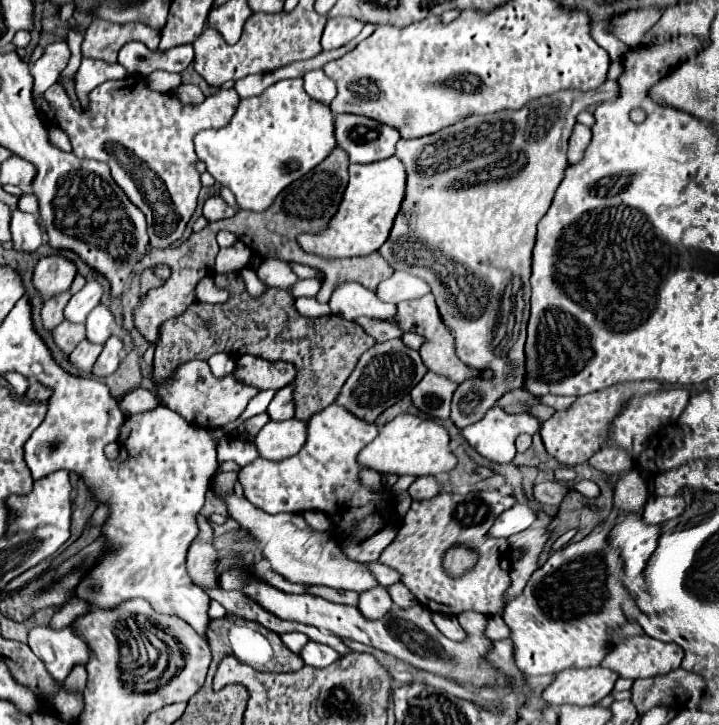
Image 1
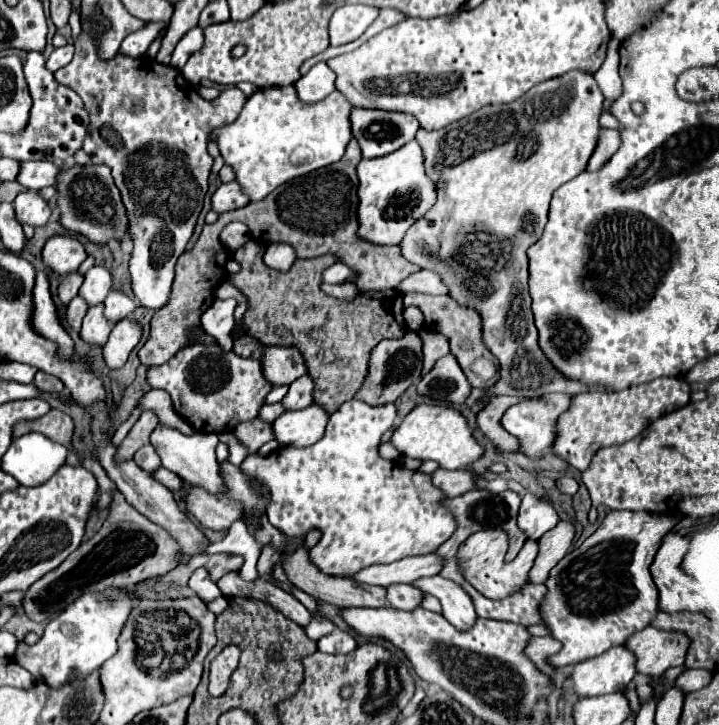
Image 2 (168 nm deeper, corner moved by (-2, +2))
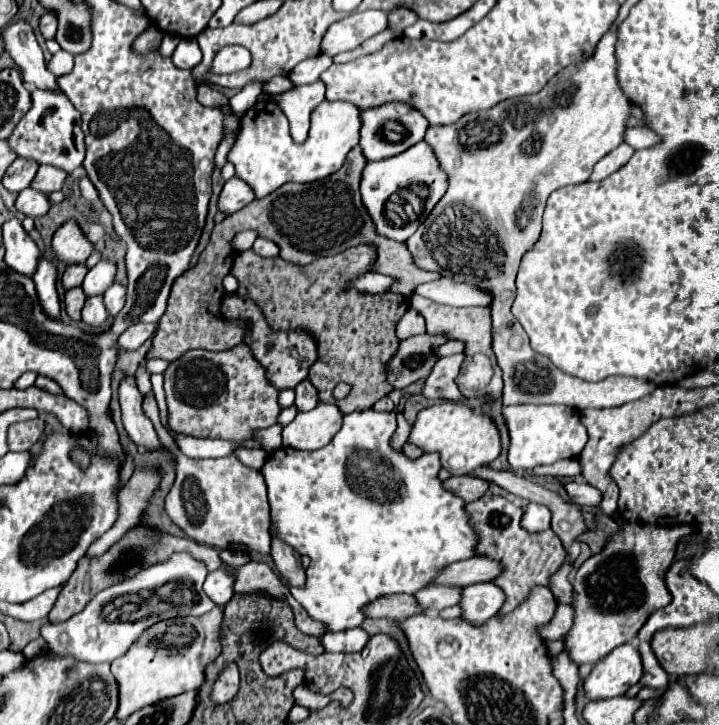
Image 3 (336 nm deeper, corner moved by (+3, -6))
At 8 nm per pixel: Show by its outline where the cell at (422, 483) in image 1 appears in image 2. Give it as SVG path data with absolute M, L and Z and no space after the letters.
M437 469L433 473L433 485L439 487L447 497L459 497L471 491L475 487L475 481L469 469L457 469L457 471Z

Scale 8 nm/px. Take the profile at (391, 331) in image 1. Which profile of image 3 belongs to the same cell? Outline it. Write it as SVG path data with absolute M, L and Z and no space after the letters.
M258 237L254 241L254 247L252 247L260 257L278 257L280 255L280 247L274 243L274 241L268 241L268 239L262 239Z

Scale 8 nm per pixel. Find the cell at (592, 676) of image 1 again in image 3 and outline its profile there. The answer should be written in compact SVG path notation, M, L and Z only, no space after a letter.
M634 643L616 647L604 659L600 659L582 687L588 699L612 699L624 695L642 677L642 661Z

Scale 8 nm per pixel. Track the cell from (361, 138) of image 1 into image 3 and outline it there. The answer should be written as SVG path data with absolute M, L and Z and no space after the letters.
M388 103L376 109L362 111L360 119L362 119L360 147L368 161L382 161L406 151L410 145L416 145L418 141L422 141L428 129L428 121L416 109L412 111L412 107L404 103Z

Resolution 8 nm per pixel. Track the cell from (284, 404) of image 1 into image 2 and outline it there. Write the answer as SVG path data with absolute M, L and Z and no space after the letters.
M309 375L299 377L289 385L289 393L281 401L285 409L305 409L313 403L313 381Z

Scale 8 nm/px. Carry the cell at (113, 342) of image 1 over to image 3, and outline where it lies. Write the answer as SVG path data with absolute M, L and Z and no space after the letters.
M136 323L132 327L128 327L120 337L118 337L118 347L124 351L134 351L138 349L146 339L150 339L154 335L154 325L148 323Z

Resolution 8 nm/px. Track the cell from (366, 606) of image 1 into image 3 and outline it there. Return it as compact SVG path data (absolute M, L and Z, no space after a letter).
M428 585L414 595L420 609L430 609L430 613L452 607L460 599L460 587L444 587L444 585Z

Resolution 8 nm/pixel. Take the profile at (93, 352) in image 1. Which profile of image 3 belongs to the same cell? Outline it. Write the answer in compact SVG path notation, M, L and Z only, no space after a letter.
M88 297L82 309L82 323L92 329L100 329L106 323L106 319L108 319L108 311L102 303L102 297Z

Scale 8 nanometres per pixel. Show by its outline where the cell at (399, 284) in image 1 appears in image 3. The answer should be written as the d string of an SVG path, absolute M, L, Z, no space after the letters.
M440 277L436 281L418 285L416 293L430 301L436 301L442 305L452 305L452 307L466 307L466 305L488 307L490 305L488 293L484 293L472 285L466 285L466 283L458 283L448 277Z

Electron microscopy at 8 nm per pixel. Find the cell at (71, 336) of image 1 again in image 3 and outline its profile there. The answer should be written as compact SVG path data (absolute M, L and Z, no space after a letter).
M80 287L70 289L70 291L66 293L66 299L64 299L66 313L70 315L70 319L72 319L74 323L80 323L80 311L82 311L82 307L84 307L84 301L86 301L86 297L84 297L84 291L82 291Z

